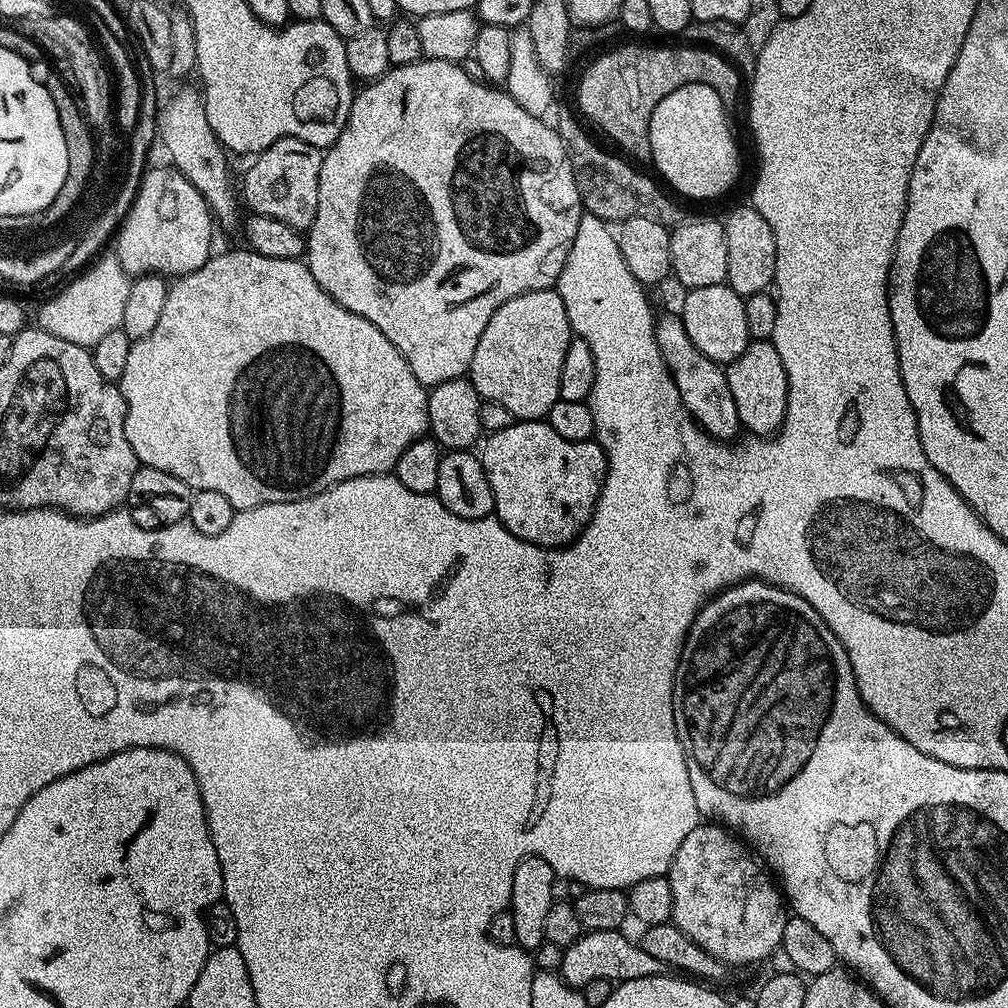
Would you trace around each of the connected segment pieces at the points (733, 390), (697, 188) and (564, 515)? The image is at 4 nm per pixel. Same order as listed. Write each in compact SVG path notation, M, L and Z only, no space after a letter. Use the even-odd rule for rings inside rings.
M752 340L738 354L733 364L727 365L726 382L730 386L730 394L734 394L734 406L738 406L738 416L741 425L749 428L751 435L756 438L771 438L779 432L782 422L786 418L786 406L788 405L788 379L786 378L786 366L782 366L782 354L774 347L771 340Z
M705 84L682 86L674 90L674 94L666 94L666 98L654 106L654 114L650 118L651 163L656 164L660 171L659 179L673 193L681 192L692 200L712 200L735 182L740 172L740 152L736 149L736 140L732 137L732 128L724 112L727 111L722 98L718 98L718 94Z
M542 419L514 422L510 426L506 426L506 430L498 430L497 432L491 433L490 438L485 439L483 444L484 452L481 451L479 453L479 458L482 466L486 470L486 478L490 478L490 490L494 490L494 498L496 499L494 515L496 519L503 524L506 530L510 530L510 534L514 534L526 542L537 544L543 548L562 548L571 544L572 541L584 531L584 527L590 522L592 511L596 509L596 503L600 497L604 479L608 477L608 459L602 450L602 446L596 443L595 439L583 440L582 442L570 442L566 438L562 438L562 434L556 433L556 431L548 425L547 419Z

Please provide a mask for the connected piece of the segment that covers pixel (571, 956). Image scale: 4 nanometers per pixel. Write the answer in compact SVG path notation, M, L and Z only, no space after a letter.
M614 929L585 931L573 944L564 949L564 957L558 969L558 975L574 989L583 990L586 985L595 980L633 980L647 976L663 976L666 969L658 958L646 954L635 939L623 936L624 932Z

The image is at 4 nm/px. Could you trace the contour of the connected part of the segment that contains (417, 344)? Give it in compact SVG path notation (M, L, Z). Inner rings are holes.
M425 58L413 64L398 64L389 67L384 75L379 76L374 81L365 83L361 88L364 89L361 92L359 89L352 97L350 114L342 134L338 134L338 138L333 142L331 148L324 152L324 161L322 162L320 181L318 182L318 214L314 218L312 227L307 229L306 232L306 263L310 274L314 274L314 282L318 282L318 286L322 286L322 290L326 290L326 294L330 294L330 298L334 298L346 310L366 318L366 322L374 322L374 326L378 326L378 330L382 330L382 334L386 334L386 338L390 338L390 342L394 342L394 346L402 354L402 358L406 358L410 370L414 370L414 378L418 378L418 382L422 382L426 386L450 382L454 378L464 376L471 369L474 350L478 350L478 338L482 338L482 330L486 330L486 326L490 322L490 318L494 318L494 310L498 310L498 306L510 302L510 298L515 296L521 296L527 292L537 292L543 288L552 288L556 279L562 274L566 254L570 254L570 246L574 242L574 234L578 234L578 222L582 215L576 174L568 150L564 146L564 140L551 123L543 124L545 121L541 117L527 113L526 110L518 106L518 103L508 95L507 91L470 78L470 75L466 74L466 70L459 63L450 60Z

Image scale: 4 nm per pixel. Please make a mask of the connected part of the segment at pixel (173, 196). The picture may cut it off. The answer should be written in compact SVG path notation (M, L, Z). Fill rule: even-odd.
M171 166L152 168L143 173L136 200L118 229L114 255L129 277L159 274L179 278L201 268L213 255L212 224L208 204L181 172Z

